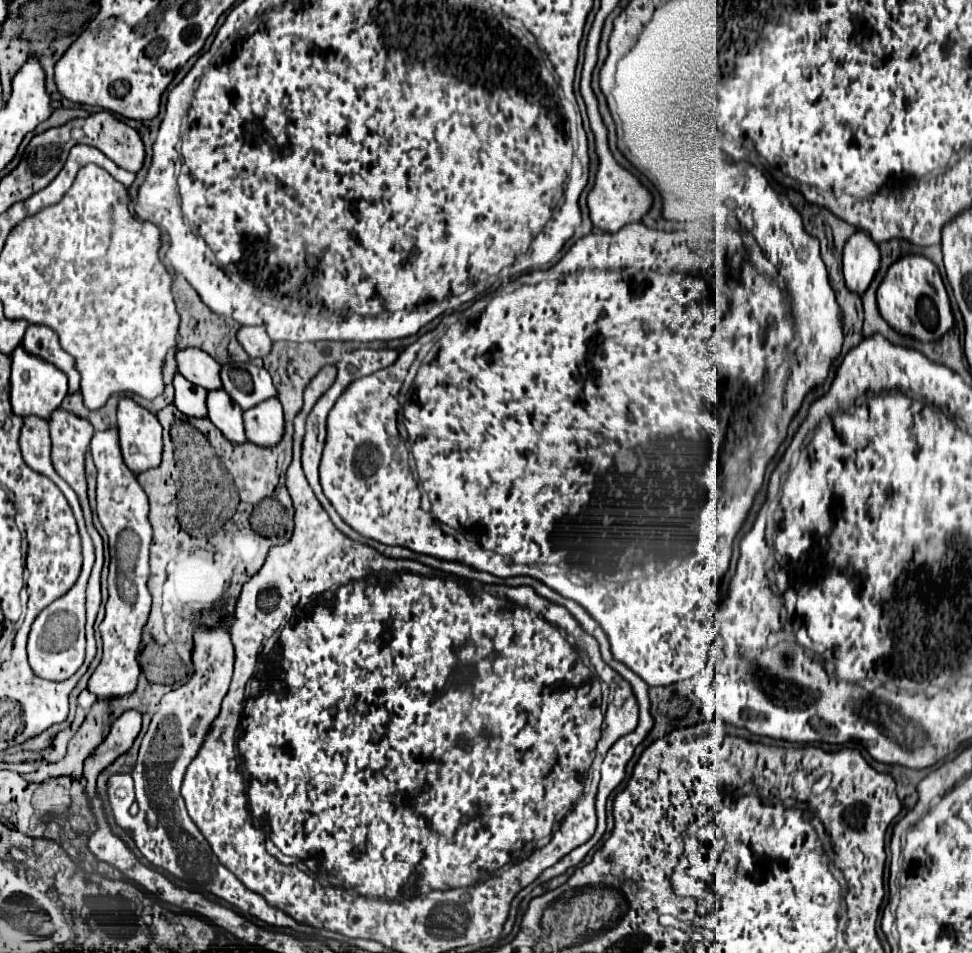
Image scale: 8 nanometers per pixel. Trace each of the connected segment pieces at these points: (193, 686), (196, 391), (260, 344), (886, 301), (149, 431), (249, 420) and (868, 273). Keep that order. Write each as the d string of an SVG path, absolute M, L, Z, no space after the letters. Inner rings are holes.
M197 628L193 664L195 664L195 674L191 676L191 680L181 688L163 696L161 706L151 720L149 732L141 742L139 760L133 768L133 778L131 774L115 774L109 780L107 792L109 792L109 802L113 806L115 822L121 828L133 832L133 840L137 848L145 852L145 858L153 866L167 870L179 880L209 890L211 894L223 898L231 906L239 908L241 912L253 918L259 918L265 924L303 932L305 928L301 924L297 924L285 912L269 906L263 896L247 890L233 872L229 872L223 864L219 864L207 840L203 838L203 834L187 814L181 796L181 782L187 766L199 752L205 734L209 732L213 720L221 712L221 702L229 690L229 682L233 676L233 644L229 632L223 628L213 628L213 630ZM135 792L137 792L139 814L133 818L129 814L129 808L135 802Z
M181 374L173 380L175 386L175 408L187 418L207 418L207 390L201 386L191 384L189 380L183 380Z
M243 326L237 336L251 358L265 358L271 352L273 340L267 336L263 326Z
M905 256L887 270L877 290L877 306L881 316L891 322L891 328L919 342L935 342L953 328L953 314L941 274L937 266L923 256Z
M121 398L117 410L119 446L125 466L139 476L145 470L157 468L161 462L163 440L159 420L131 398Z
M265 400L263 404L257 404L255 408L249 408L243 412L247 438L255 446L275 446L279 440L283 440L283 408L279 400Z
M857 230L843 248L843 276L845 284L851 292L865 292L879 270L879 246L871 240L871 236L863 230Z

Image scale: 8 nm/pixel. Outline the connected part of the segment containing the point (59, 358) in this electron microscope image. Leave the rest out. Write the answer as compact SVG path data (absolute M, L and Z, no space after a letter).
M29 326L23 338L23 348L31 356L51 362L69 378L69 394L79 390L79 372L75 372L75 360L59 346L59 338L47 326Z

